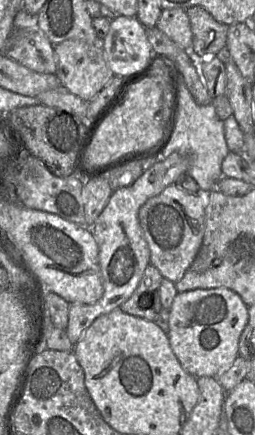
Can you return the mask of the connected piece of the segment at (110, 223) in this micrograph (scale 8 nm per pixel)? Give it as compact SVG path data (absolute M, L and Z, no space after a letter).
M176 152L164 160L157 161L132 185L113 191L104 210L94 224L88 227L99 249L104 293L93 305L69 304L68 325L65 332L73 345L80 340L95 319L119 308L138 287L145 269L150 264L150 250L138 219L139 209L148 199L159 195L167 186L174 184L179 176L187 173L188 169L188 158Z

